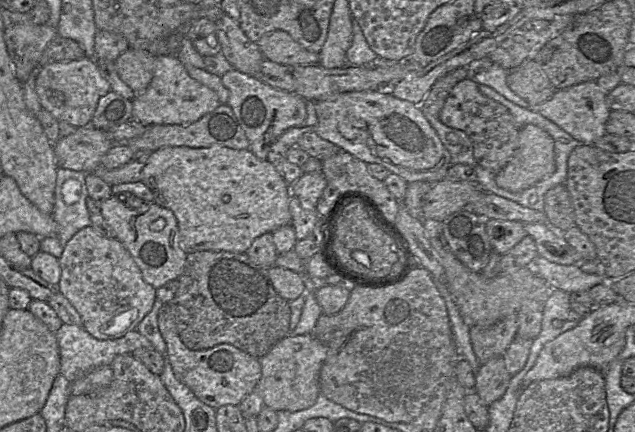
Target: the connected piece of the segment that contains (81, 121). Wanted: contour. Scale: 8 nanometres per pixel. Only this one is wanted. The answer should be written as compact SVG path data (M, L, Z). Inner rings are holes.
M86 55L76 60L44 65L36 77L35 89L44 110L75 128L90 126L100 97L111 90L95 59Z

